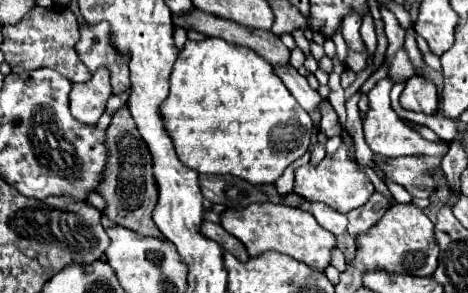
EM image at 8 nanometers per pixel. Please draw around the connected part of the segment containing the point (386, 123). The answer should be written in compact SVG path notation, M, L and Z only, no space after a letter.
M386 76L384 80L380 80L370 92L368 92L368 100L370 100L370 112L366 114L364 120L364 138L368 142L368 146L376 152L376 154L384 154L388 158L392 156L408 156L408 154L440 154L446 156L450 144L448 142L428 142L424 140L418 132L410 130L400 118L398 114L392 110L390 106L390 90L392 90L392 78Z

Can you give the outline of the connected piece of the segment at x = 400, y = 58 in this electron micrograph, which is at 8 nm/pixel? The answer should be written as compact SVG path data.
M404 48L396 54L396 58L392 60L392 66L390 66L390 76L394 78L394 82L398 82L398 80L406 80L406 78L410 78L414 74L414 68L412 68L412 64L410 64L410 60L408 60L408 54L404 52Z

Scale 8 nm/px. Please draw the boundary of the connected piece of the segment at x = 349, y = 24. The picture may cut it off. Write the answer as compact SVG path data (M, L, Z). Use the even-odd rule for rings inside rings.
M358 13L349 14L342 22L342 34L346 44L351 50L361 52L365 48L365 44L360 35L360 27L362 18Z

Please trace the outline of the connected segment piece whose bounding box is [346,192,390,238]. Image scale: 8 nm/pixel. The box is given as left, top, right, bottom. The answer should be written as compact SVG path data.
M374 192L372 198L364 206L360 206L356 210L350 210L346 214L348 216L348 232L350 232L350 236L354 238L356 234L366 232L370 226L374 226L384 216L384 212L388 208L390 208L390 200L384 194Z

